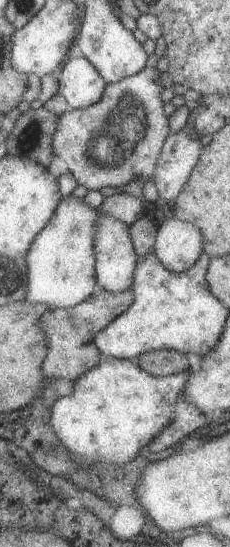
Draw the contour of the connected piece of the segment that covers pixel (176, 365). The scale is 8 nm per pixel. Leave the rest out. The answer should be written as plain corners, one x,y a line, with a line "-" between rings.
153,350
140,355
136,363
146,372
156,376
170,376
189,371
187,355
177,350

